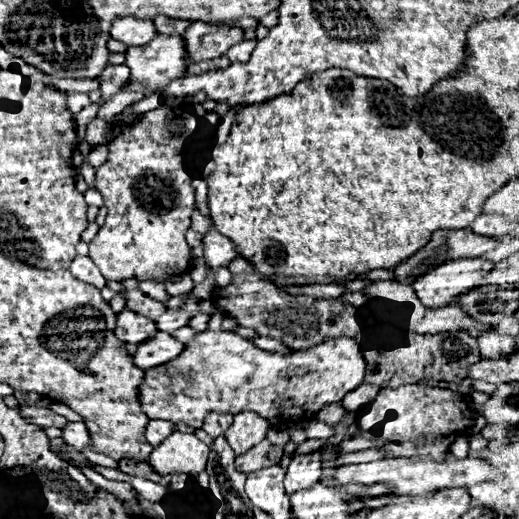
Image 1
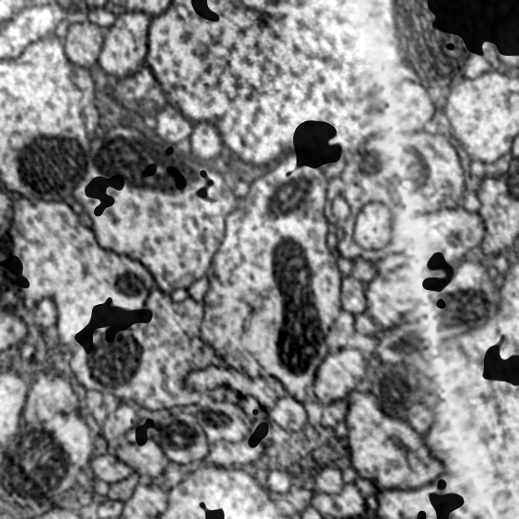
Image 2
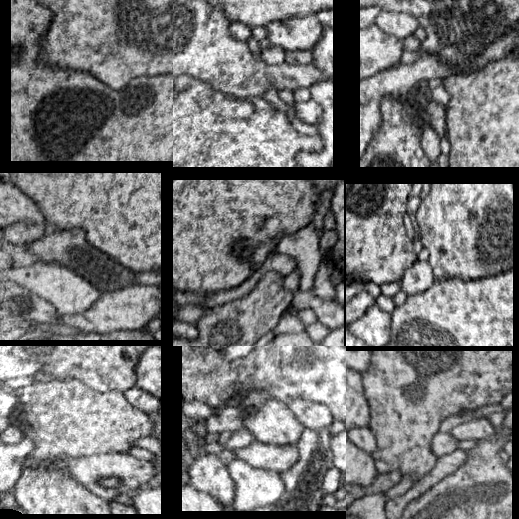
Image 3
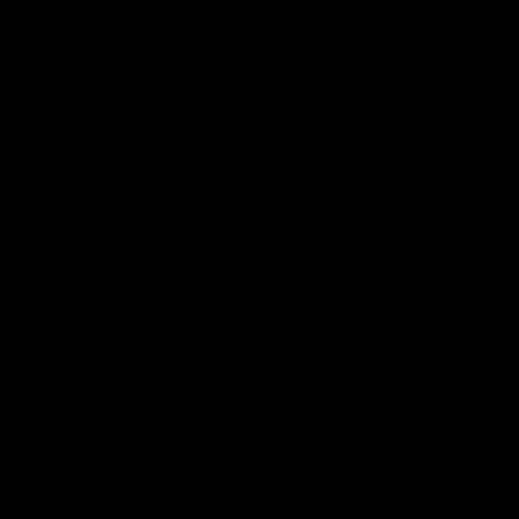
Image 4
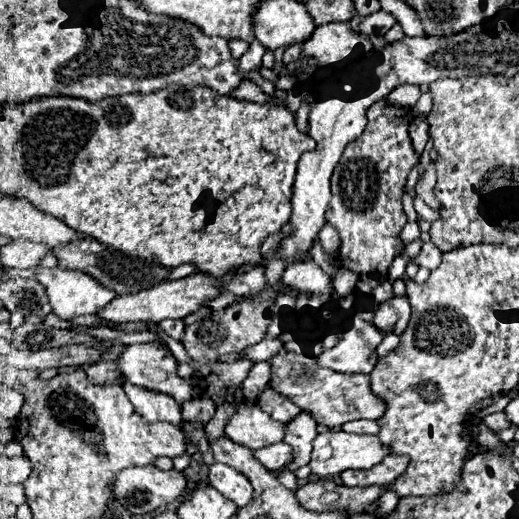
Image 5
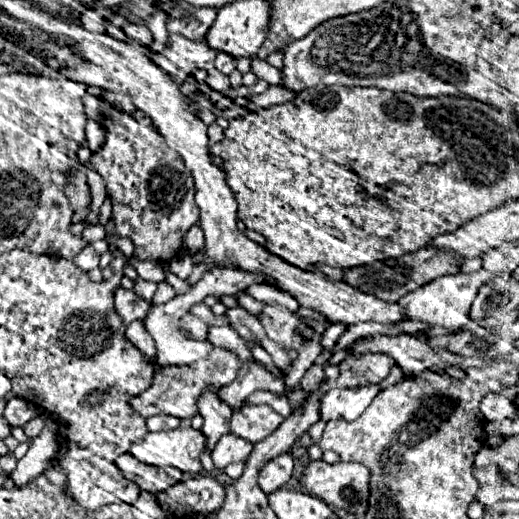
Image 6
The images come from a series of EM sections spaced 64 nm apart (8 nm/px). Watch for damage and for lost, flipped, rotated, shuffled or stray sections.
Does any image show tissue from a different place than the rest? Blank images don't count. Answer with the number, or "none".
2

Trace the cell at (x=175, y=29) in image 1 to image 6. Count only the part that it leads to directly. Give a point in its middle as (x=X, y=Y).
(x=192, y=22)

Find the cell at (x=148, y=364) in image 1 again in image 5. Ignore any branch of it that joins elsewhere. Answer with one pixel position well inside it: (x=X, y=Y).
(x=352, y=356)

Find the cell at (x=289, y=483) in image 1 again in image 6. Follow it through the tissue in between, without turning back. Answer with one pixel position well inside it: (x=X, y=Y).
(x=294, y=508)

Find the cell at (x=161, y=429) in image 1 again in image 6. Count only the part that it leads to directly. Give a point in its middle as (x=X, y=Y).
(x=158, y=423)

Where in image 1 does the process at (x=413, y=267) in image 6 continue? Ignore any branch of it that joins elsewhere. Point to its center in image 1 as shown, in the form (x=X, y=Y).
(x=447, y=246)

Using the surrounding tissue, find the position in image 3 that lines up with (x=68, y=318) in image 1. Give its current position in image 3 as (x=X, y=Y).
(x=437, y=336)

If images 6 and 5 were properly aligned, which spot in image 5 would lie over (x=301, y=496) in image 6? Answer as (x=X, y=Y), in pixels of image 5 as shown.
(x=201, y=503)

